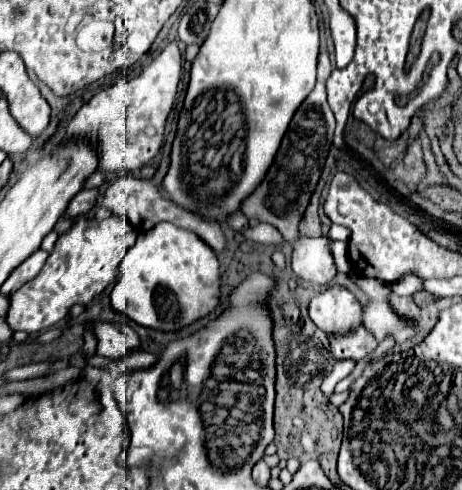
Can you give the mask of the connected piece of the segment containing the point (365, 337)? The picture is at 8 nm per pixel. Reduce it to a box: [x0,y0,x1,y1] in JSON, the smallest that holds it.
[331,325,377,361]

